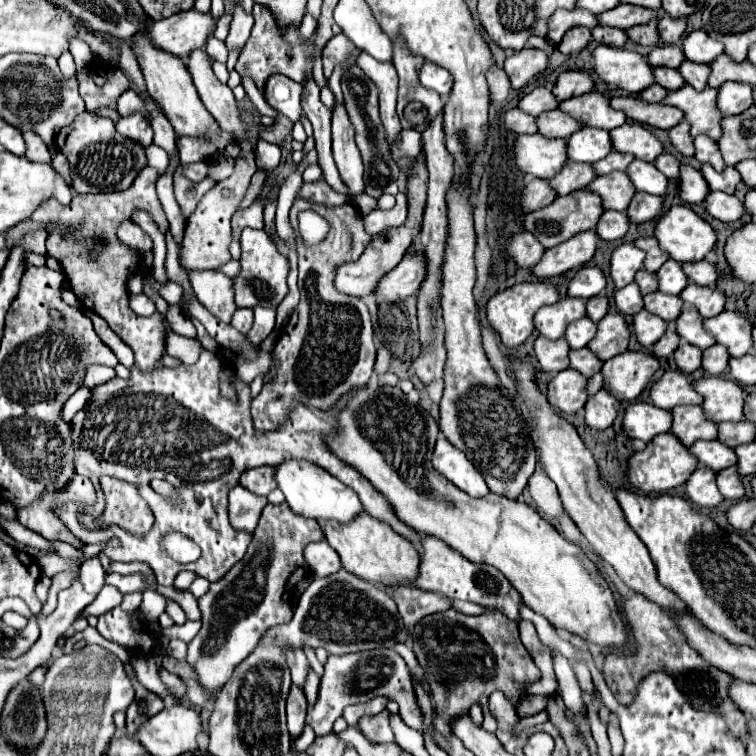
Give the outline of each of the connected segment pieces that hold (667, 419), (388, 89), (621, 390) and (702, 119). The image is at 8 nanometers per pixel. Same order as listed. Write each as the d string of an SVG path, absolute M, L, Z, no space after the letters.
M634 402L624 410L622 432L628 438L650 442L656 434L668 432L672 426L672 414L646 402Z
M360 52L358 60L356 60L358 68L376 84L378 88L378 98L380 98L380 118L382 124L386 128L386 136L388 142L394 144L398 140L398 134L402 130L400 119L396 111L397 92L398 92L398 76L396 76L396 68L392 62L380 62L376 58L372 58L366 52Z
M624 352L602 364L604 390L618 402L632 402L646 388L652 374L658 370L658 360L644 352Z
M682 86L680 90L668 92L662 104L676 106L684 112L684 118L690 122L690 134L706 134L712 140L720 138L720 120L722 114L714 106L716 102L716 88L706 86L704 90L696 92L694 88Z

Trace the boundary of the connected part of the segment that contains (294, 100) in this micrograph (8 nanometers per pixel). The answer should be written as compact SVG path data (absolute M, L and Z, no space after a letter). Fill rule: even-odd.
M274 74L264 84L264 100L268 106L272 106L282 116L290 118L292 122L298 122L298 118L304 114L300 106L300 94L302 84L288 80L282 74Z

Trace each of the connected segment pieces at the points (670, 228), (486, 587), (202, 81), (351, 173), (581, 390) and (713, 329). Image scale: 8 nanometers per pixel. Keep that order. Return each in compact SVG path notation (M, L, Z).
M672 206L656 220L654 236L676 262L702 260L716 246L716 234L708 222L686 206Z
M424 536L422 538L422 564L420 564L420 576L416 580L416 588L428 590L428 592L440 592L448 598L458 598L458 600L468 600L474 604L480 604L490 610L502 612L506 618L520 622L520 606L522 606L522 596L518 590L504 578L500 570L488 564L474 564L466 560L460 552L450 548L446 542L434 538L434 536Z
M192 50L188 54L188 72L192 74L194 86L198 88L198 94L206 106L206 110L216 118L218 126L234 136L234 140L240 140L244 130L244 120L240 118L236 100L228 84L222 84L210 64L210 56L204 50Z
M334 102L332 108L332 152L340 176L350 188L350 194L352 196L360 194L364 190L364 180L362 180L364 166L360 150L356 148L354 142L354 126L346 114L344 104L338 102Z
M572 368L558 372L548 384L548 402L562 414L576 414L588 400L586 394L588 378L582 378Z
M720 312L704 320L704 330L714 336L716 344L728 348L730 356L744 356L752 350L752 320L736 312Z

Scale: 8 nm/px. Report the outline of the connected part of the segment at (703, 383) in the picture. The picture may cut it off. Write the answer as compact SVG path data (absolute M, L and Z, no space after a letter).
M702 378L694 384L696 392L704 398L702 410L706 420L712 422L740 422L744 418L742 406L744 406L744 390L734 380L724 378Z

